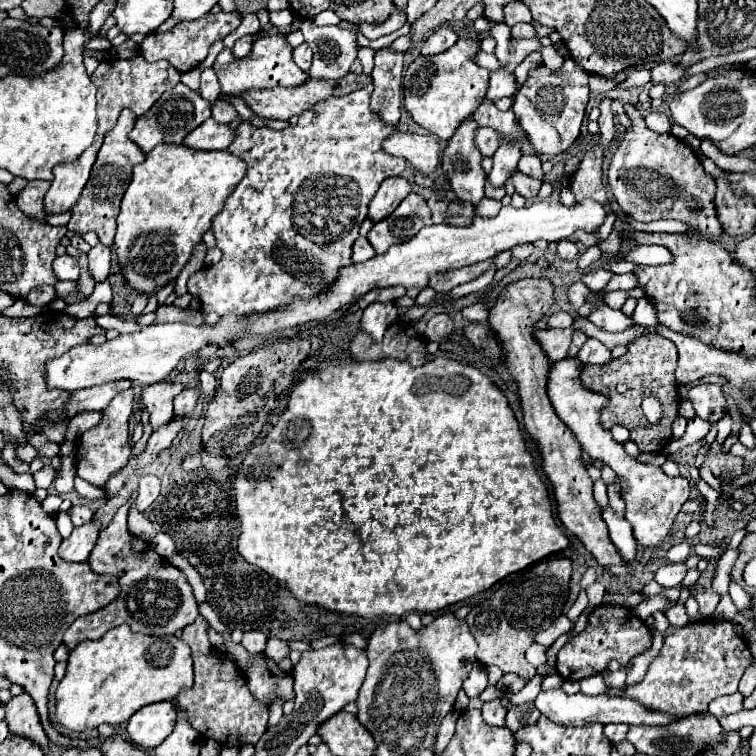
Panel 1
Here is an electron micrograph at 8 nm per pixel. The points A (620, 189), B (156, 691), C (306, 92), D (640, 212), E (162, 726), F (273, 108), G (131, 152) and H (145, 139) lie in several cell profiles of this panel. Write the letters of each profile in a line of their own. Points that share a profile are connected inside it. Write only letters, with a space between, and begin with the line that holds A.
A D
B
C F
E
G
H

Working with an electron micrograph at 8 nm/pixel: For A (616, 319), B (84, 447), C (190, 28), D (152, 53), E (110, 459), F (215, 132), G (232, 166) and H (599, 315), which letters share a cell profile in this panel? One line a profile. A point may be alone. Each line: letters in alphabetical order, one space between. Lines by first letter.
A H
B E
C D
F
G

